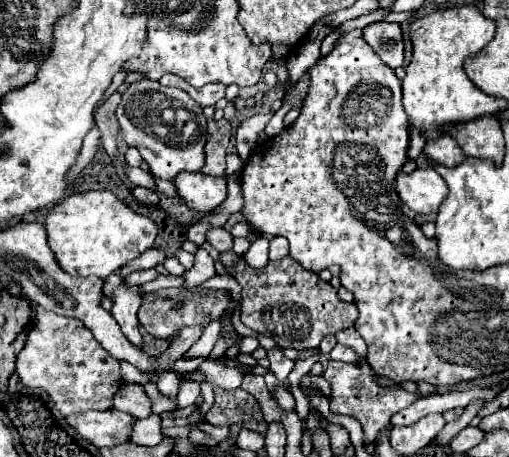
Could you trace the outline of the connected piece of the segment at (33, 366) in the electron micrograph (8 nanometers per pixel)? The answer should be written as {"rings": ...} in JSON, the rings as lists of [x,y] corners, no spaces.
{"rings":[[[41,309],[35,313],[35,323],[27,335],[25,347],[19,353],[17,375],[27,389],[45,395],[61,413],[81,413],[89,409],[107,411],[113,407],[113,397],[119,385],[123,383],[119,361],[107,355],[107,351],[103,351],[103,347],[95,341],[91,331],[87,331],[83,321],[55,315],[53,311],[41,311]]]}

